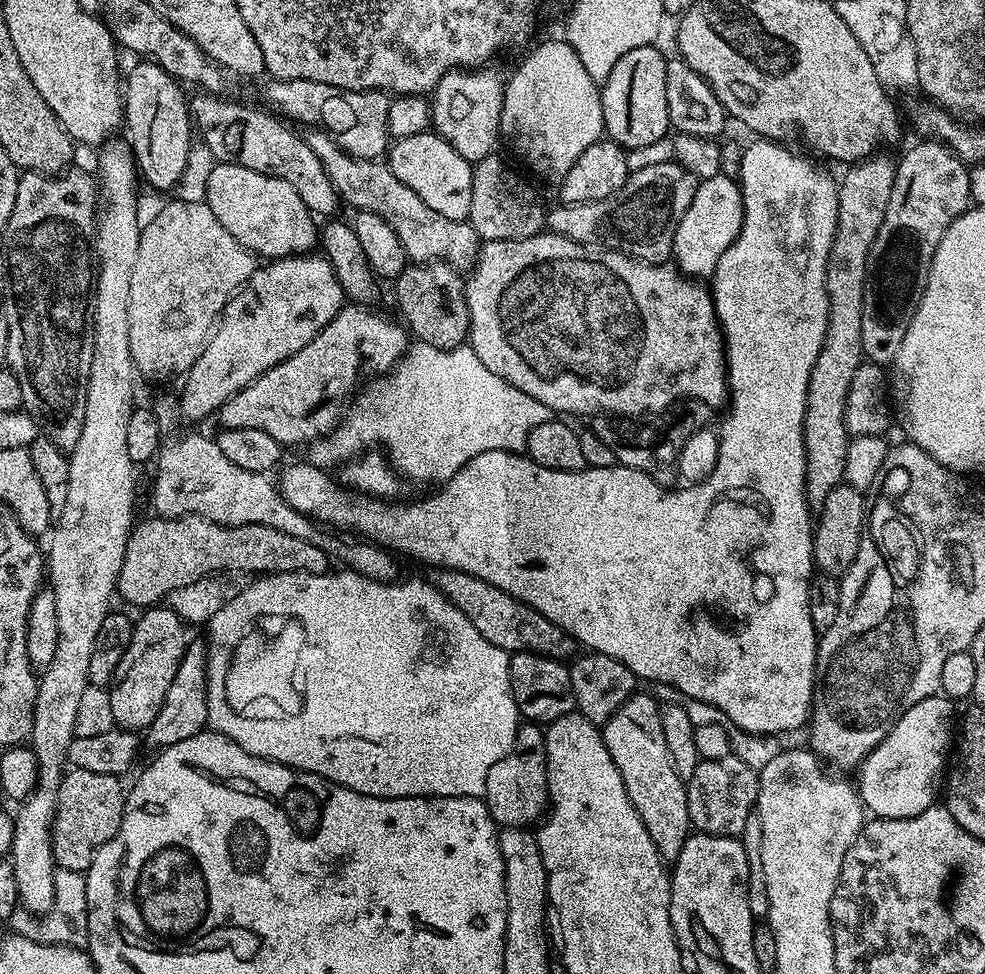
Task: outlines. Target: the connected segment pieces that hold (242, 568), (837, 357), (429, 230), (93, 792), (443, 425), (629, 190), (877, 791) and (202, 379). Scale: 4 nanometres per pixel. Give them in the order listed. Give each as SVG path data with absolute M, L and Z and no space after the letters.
M187 514L165 520L151 518L135 525L132 535L128 537L126 554L122 562L120 577L116 579L118 596L128 604L137 604L137 609L143 610L156 606L168 597L174 590L182 586L190 586L204 576L213 574L236 574L232 572L256 572L255 574L271 574L273 572L305 572L306 574L322 574L329 571L329 553L318 546L306 542L302 538L294 538L294 534L282 534L282 530L274 530L274 526L226 526L203 520L200 516Z
M873 154L847 169L839 181L838 222L836 237L828 255L828 330L818 362L810 374L804 445L806 446L806 482L804 489L809 505L826 502L830 490L845 483L844 471L850 437L846 426L846 394L854 382L854 370L865 359L862 350L862 310L864 289L868 279L868 262L872 243L881 235L890 216L888 203L894 190L895 159Z
M309 132L312 133L307 133L306 139L310 150L314 150L322 162L341 201L347 207L349 204L352 210L378 214L378 218L384 218L394 228L394 234L398 234L398 242L402 242L409 261L451 264L457 270L471 269L476 263L482 241L467 220L442 218L442 214L430 210L430 206L426 206L426 202L422 202L422 198L418 198L418 194L414 194L406 182L398 182L398 178L394 178L387 163L355 160L349 152L343 152L327 132Z
M77 768L65 771L52 823L52 849L57 868L87 873L94 862L94 854L118 834L126 799L125 785L120 783L110 774L90 774L90 770Z
M413 343L390 374L381 375L369 384L372 385L351 401L334 431L307 449L307 463L328 470L331 464L343 465L359 457L365 450L380 446L376 444L384 444L383 451L389 464L401 477L409 476L412 480L439 486L458 474L458 470L462 470L470 458L478 458L478 454L486 454L486 450L523 453L528 446L530 430L534 430L534 426L542 426L542 422L554 416L552 409L542 406L538 398L522 394L522 390L498 378L498 374L486 370L471 346L435 348L429 344Z
M672 160L658 166L638 168L629 175L622 190L618 190L610 198L602 198L598 202L557 203L557 208L547 213L546 228L549 232L556 232L579 244L610 248L632 256L635 260L642 260L645 264L663 264L672 256L674 234L678 230L678 224L682 222L682 216L686 214L686 210L690 210L690 202L694 202L697 183L697 176Z
M943 694L922 698L918 706L910 706L910 710L898 718L890 734L886 734L879 746L864 759L858 769L858 791L865 809L873 817L882 820L910 818L937 803L954 744L952 708L953 701Z
M301 254L281 256L257 267L244 287L232 295L232 300L220 313L215 329L208 337L208 345L198 354L198 358L183 377L184 389L180 392L178 412L188 420L204 420L208 415L219 413L220 407L238 390L254 382L266 370L278 366L286 358L298 354L321 332L324 327L340 313L346 303L346 297L338 278L332 269L332 263L320 254Z

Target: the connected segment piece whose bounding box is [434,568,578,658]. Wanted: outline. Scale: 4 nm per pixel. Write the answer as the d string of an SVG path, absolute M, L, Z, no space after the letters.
M449 568L439 569L435 575L436 589L457 610L466 614L466 618L470 618L474 630L478 630L478 634L482 634L486 642L494 642L494 646L510 654L537 652L543 656L568 658L577 651L578 645L569 632L562 630L554 622L550 622L550 618L538 614L538 610L534 610L529 604L524 604L518 598L506 594L506 590L498 590L498 586L490 586L490 582L482 582L474 574L466 574Z

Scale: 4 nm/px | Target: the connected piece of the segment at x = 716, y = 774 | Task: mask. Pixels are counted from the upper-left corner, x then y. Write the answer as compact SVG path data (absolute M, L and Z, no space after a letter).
M733 754L717 760L701 760L694 774L690 774L686 787L690 822L695 831L743 837L746 818L750 818L756 807L760 774L755 767L752 769L746 761L739 760L738 756Z

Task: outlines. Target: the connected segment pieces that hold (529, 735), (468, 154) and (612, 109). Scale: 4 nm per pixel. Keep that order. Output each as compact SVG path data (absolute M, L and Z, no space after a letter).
M531 722L521 723L520 729L514 734L514 746L510 746L510 754L506 754L502 762L494 762L494 766L490 766L490 774L486 774L486 790L482 799L487 804L492 819L504 828L528 828L545 815L550 801L546 742L544 728L541 725Z
M481 66L475 70L457 70L447 72L436 84L430 96L432 106L432 123L436 135L448 142L462 158L469 162L485 160L497 151L496 143L501 143L500 119L502 118L502 102L504 101L505 73L500 73L493 66Z
M647 44L638 46L638 50L630 50L614 62L614 70L602 82L600 88L600 101L602 102L602 114L604 115L604 130L607 139L615 144L620 144L625 150L650 146L654 142L664 140L670 125L667 114L666 100L666 66L668 60L659 52L659 47Z

